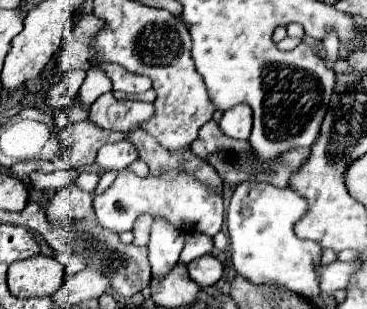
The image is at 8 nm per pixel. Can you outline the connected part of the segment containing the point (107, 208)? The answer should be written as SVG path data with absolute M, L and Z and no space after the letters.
M125 169L109 189L93 197L93 209L99 223L115 233L131 231L135 219L143 213L163 217L177 229L183 227L185 231L199 231L209 237L215 237L223 225L223 197L183 171L165 171L159 177L149 175L141 179L133 171Z

